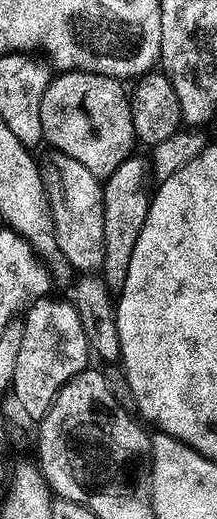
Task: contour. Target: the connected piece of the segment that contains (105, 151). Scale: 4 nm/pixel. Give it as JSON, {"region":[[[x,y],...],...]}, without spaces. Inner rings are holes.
{"region":[[[65,71],[56,74],[47,86],[45,97],[41,99],[41,129],[43,138],[52,143],[56,152],[68,155],[73,161],[81,161],[89,173],[93,173],[100,181],[112,175],[125,160],[130,159],[136,146],[133,117],[131,116],[131,100],[129,91],[118,79],[108,75],[98,75],[92,71]]]}

